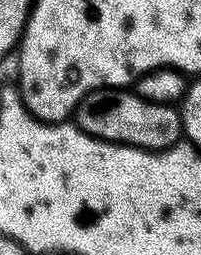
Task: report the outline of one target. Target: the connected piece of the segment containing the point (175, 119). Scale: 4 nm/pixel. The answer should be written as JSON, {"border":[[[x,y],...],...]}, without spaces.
{"border":[[[103,89],[94,91],[90,95],[85,95],[78,103],[76,112],[77,126],[83,131],[88,132],[93,139],[105,138],[108,143],[125,144],[127,147],[142,147],[144,141],[138,135],[166,135],[166,141],[162,139],[150,139],[144,143],[147,151],[165,151],[168,144],[173,145],[183,138],[181,117],[179,108],[168,103],[153,103],[150,100],[142,99],[141,96],[135,94],[130,89]]]}

